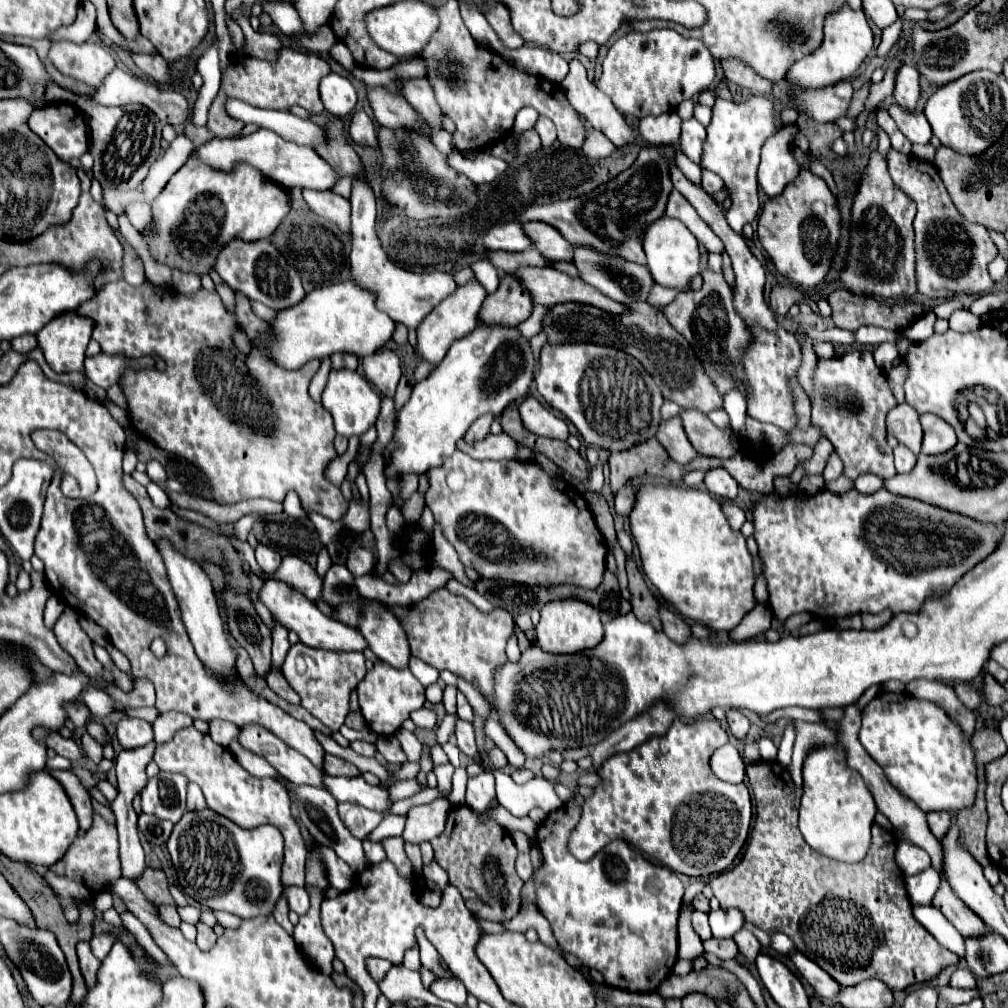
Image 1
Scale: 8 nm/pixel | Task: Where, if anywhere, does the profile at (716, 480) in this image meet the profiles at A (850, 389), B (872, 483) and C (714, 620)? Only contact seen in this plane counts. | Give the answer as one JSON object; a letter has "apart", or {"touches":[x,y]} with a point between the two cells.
{"A":"apart","B":"apart","C":{"touches":[712,493]}}

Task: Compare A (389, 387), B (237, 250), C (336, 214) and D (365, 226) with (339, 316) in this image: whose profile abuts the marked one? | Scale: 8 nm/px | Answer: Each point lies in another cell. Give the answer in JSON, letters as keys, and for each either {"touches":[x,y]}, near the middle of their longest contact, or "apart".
{"A":{"touches":[373,352]},"B":{"touches":[292,305]},"C":"apart","D":{"touches":[375,299]}}

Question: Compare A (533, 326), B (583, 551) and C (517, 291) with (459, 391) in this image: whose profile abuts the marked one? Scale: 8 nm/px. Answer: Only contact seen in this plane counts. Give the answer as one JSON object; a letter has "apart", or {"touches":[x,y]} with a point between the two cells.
{"A":{"touches":[522,334]},"B":{"touches":[442,461]},"C":{"touches":[498,324]}}

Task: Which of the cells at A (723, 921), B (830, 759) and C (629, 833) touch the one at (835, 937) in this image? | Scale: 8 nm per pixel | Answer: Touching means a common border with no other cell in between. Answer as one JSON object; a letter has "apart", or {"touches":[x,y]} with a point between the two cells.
{"A":{"touches":[737,909]},"B":{"touches":[822,853]},"C":{"touches":[721,871]}}

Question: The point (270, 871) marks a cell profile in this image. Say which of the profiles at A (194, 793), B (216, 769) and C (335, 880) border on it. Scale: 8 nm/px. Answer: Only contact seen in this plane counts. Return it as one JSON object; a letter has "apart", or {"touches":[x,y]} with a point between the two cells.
{"A":{"touches":[196,810]},"B":{"touches":[253,828]},"C":"apart"}

